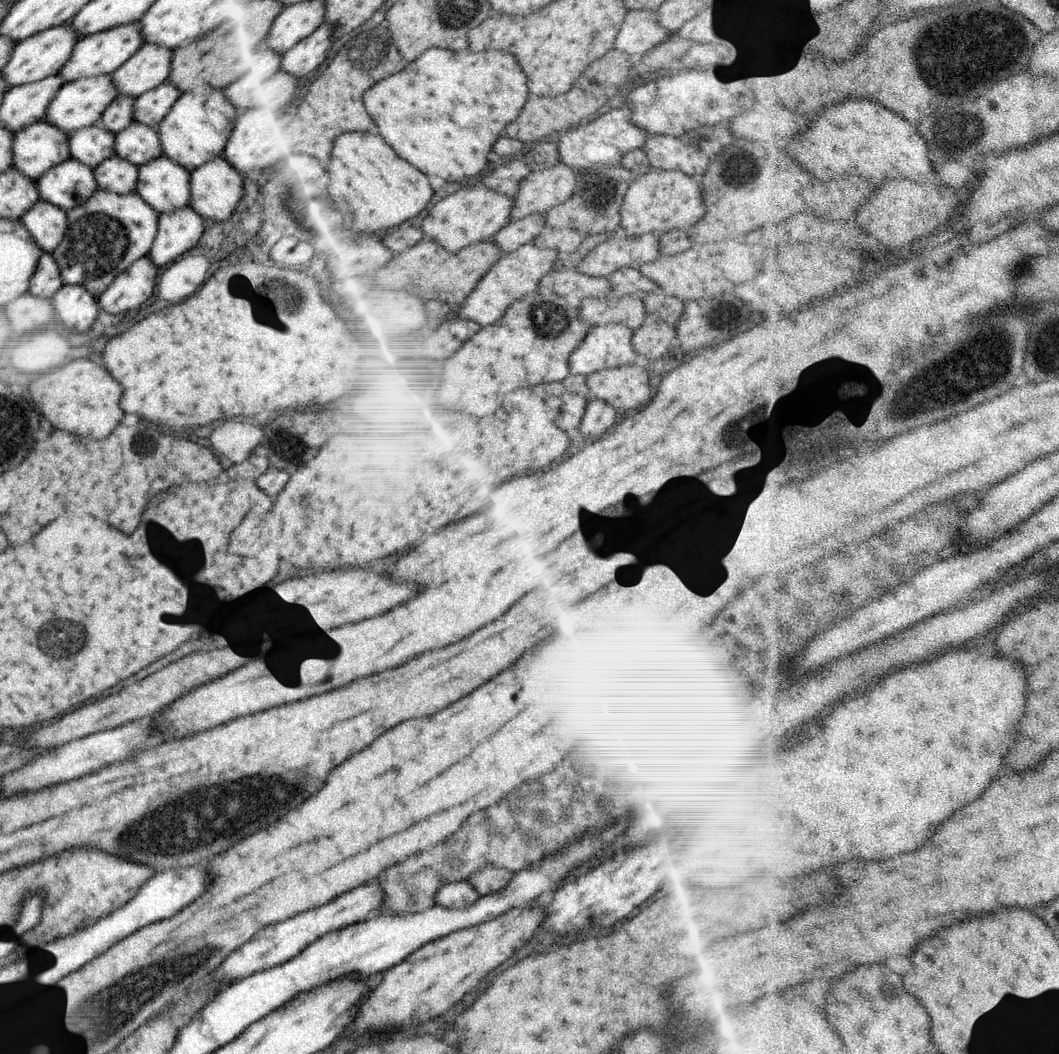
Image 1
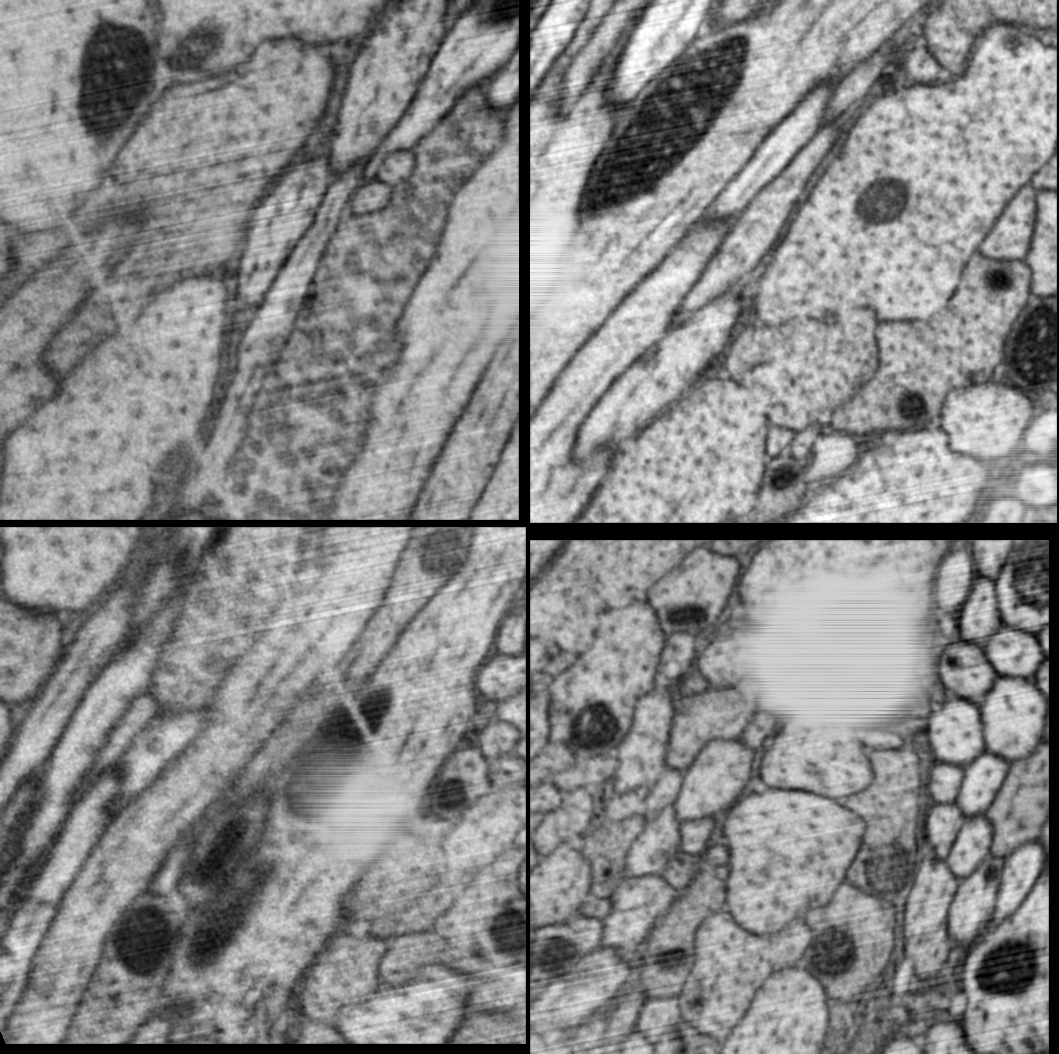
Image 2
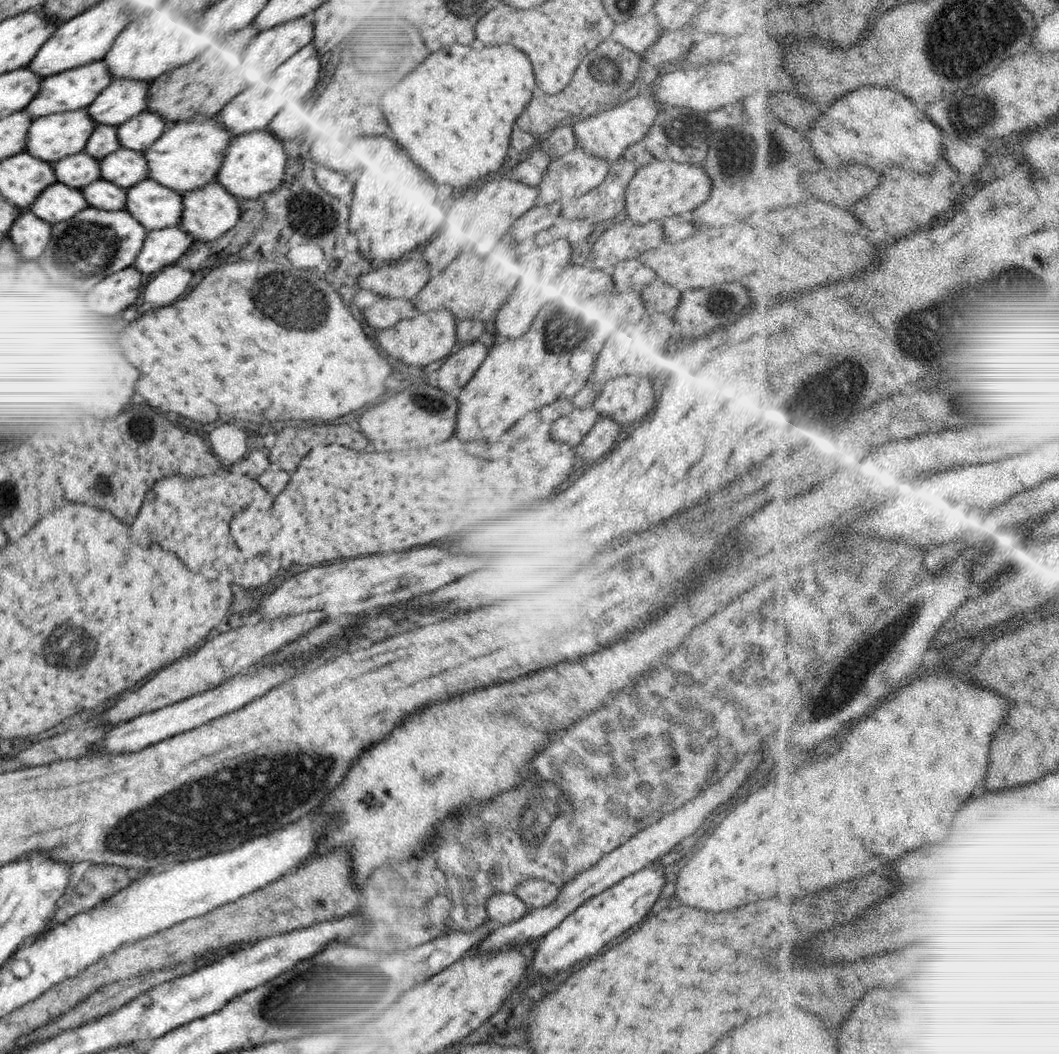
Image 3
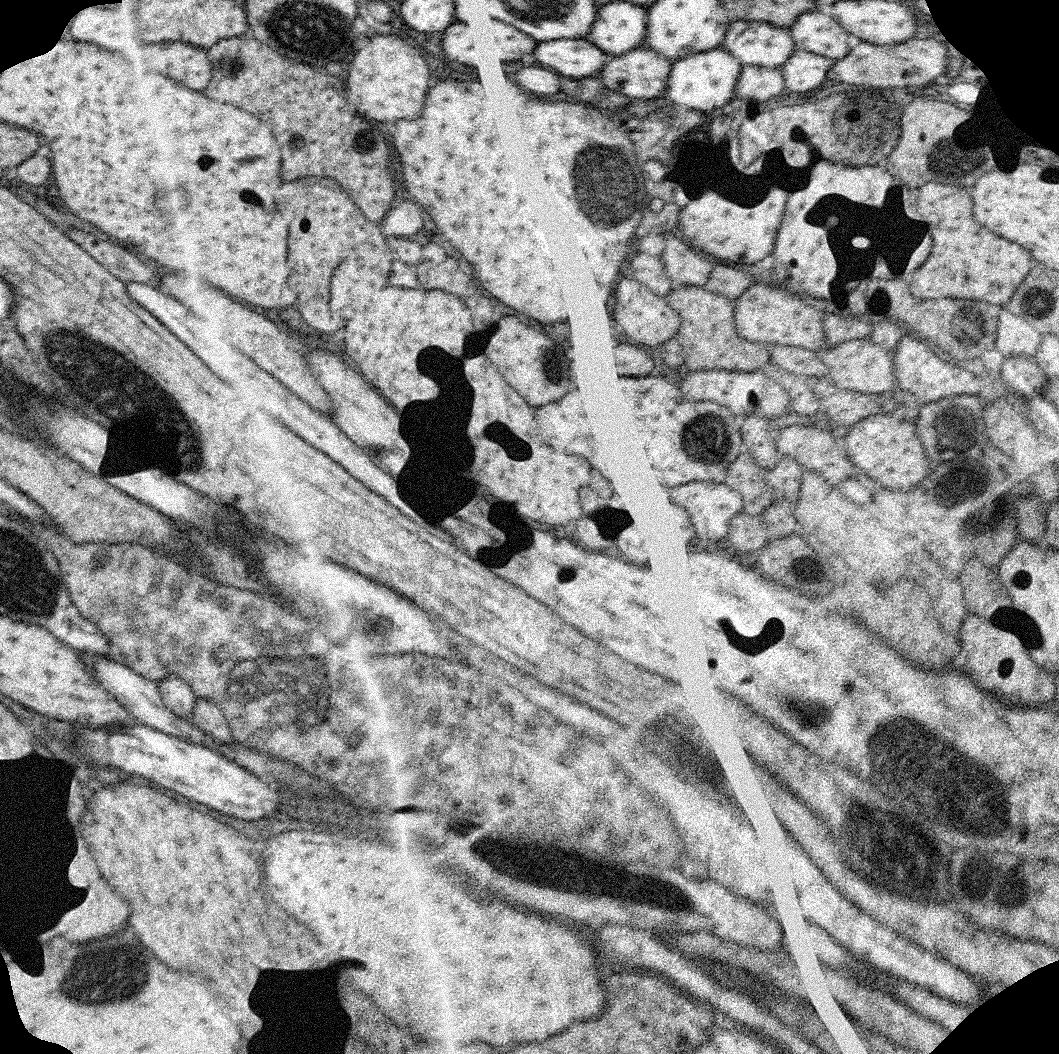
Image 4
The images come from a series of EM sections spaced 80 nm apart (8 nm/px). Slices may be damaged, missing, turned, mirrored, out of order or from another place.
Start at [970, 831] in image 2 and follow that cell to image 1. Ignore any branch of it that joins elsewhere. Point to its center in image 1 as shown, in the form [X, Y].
[296, 21]

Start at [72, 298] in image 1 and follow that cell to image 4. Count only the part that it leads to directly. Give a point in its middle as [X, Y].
[428, 9]

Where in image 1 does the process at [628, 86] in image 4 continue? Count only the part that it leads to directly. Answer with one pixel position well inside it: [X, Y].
[217, 189]

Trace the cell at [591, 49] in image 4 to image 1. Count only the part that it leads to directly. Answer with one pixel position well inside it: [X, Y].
[179, 231]

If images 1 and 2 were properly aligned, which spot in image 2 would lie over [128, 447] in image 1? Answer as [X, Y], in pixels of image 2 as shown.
[922, 398]

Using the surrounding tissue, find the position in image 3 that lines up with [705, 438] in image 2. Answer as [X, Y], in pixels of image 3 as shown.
[332, 520]

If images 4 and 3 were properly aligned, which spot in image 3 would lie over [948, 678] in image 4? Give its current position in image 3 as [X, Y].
[894, 255]

